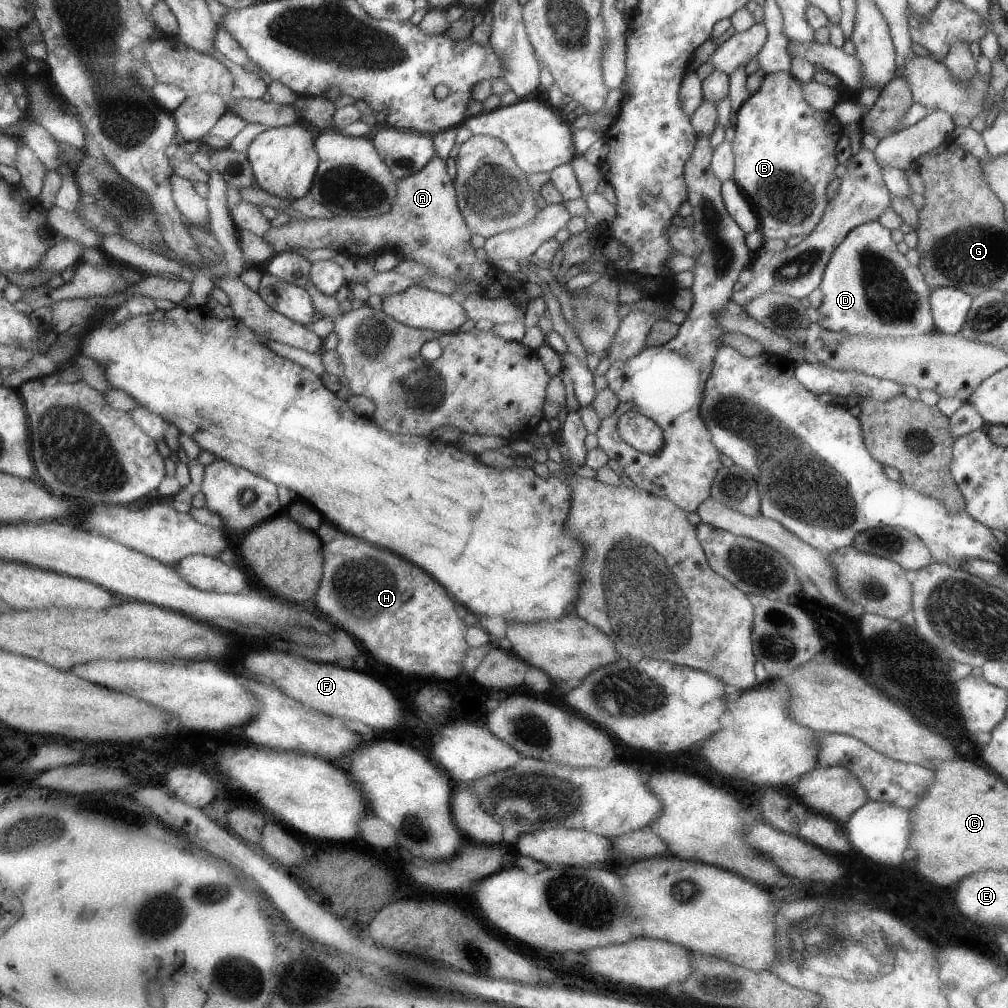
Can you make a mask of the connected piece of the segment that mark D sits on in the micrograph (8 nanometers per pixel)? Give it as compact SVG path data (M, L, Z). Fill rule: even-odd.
M877 219L855 226L845 234L845 238L835 246L825 266L818 289L823 294L823 301L816 309L819 313L817 324L829 332L867 338L905 338L934 331L933 318L927 302L931 291L923 280L923 274L897 251L890 231L883 228Z

